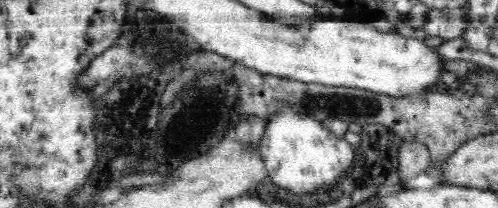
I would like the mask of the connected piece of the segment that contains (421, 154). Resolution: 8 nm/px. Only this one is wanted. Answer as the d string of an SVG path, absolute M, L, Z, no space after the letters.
M402 139L402 146L399 152L399 182L407 187L410 182L416 179L431 167L431 154L429 150L423 145L412 140L412 142L405 142Z

